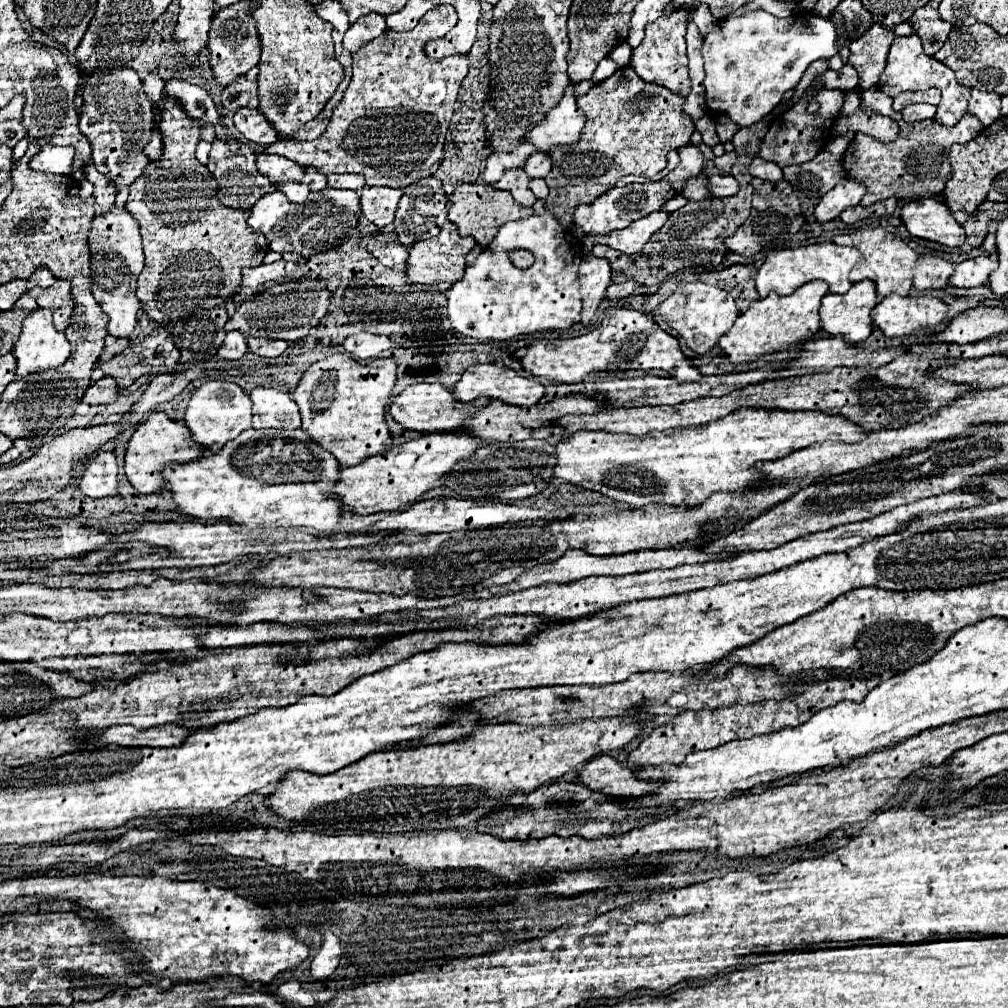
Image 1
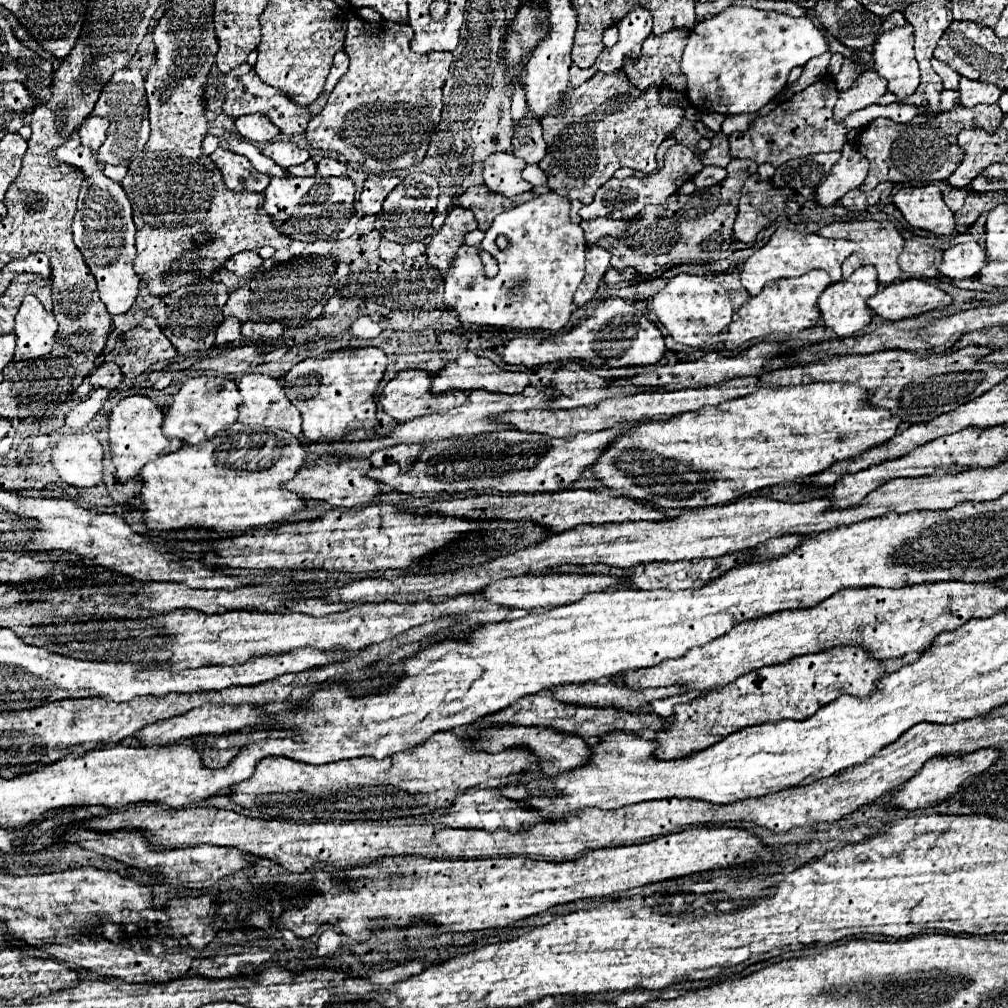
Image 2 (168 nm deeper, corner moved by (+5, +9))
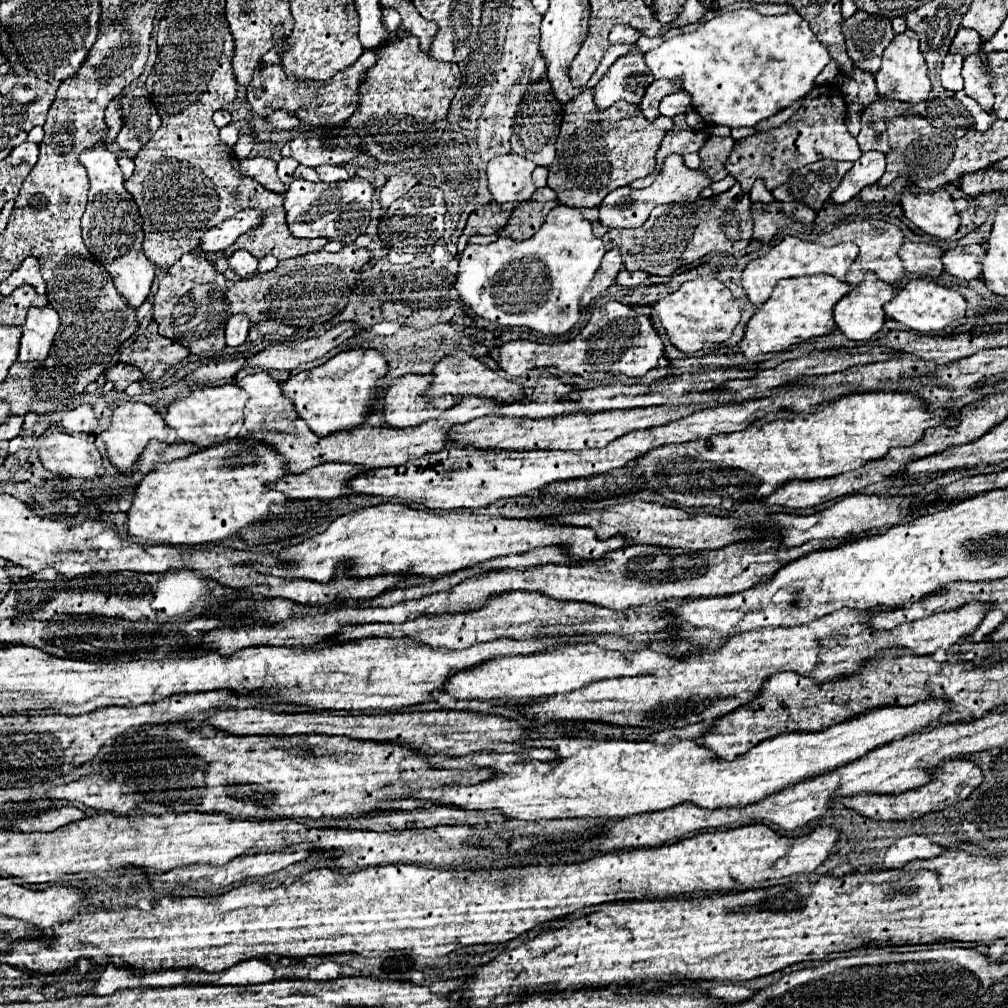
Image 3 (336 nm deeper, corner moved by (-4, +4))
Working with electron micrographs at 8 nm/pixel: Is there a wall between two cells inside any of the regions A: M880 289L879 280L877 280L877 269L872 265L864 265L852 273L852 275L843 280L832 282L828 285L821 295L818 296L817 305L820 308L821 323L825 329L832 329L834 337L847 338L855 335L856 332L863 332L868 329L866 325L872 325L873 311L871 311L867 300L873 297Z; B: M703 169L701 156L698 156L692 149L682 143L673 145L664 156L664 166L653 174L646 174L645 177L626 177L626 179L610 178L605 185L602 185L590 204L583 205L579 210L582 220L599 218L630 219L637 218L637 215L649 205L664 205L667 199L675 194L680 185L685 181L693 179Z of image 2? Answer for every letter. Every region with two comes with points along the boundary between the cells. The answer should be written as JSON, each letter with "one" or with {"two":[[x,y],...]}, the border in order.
{"A":"one","B":"one"}

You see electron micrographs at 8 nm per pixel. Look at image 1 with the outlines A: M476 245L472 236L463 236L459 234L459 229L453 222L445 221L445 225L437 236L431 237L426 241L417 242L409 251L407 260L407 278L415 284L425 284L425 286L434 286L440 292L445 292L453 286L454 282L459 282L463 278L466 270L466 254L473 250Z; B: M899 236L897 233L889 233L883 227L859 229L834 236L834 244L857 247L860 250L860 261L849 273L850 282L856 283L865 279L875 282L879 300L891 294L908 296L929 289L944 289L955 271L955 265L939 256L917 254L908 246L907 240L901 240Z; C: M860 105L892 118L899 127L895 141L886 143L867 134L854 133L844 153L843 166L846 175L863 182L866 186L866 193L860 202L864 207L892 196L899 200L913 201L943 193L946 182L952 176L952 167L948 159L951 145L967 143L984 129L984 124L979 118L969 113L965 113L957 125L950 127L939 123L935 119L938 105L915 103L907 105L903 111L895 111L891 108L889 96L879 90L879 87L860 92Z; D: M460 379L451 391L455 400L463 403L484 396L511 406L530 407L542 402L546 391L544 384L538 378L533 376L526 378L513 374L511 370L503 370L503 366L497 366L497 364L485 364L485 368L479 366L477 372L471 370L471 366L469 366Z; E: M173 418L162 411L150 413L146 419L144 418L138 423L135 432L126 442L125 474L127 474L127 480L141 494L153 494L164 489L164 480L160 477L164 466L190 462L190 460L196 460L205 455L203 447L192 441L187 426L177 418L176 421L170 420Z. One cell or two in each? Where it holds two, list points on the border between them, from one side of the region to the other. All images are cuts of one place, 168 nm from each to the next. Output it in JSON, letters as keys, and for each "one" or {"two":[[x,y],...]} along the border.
{"A":"one","B":{"two":[[920,255],[915,260],[911,271],[913,292]]},"C":{"two":[[900,111],[901,116],[907,122],[927,118],[934,119]]},"D":"one","E":"one"}

